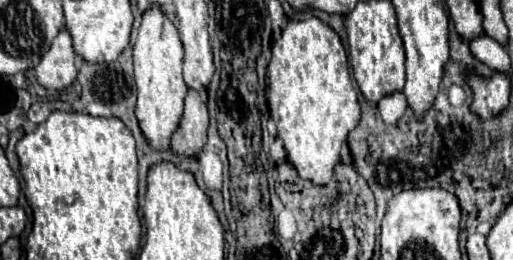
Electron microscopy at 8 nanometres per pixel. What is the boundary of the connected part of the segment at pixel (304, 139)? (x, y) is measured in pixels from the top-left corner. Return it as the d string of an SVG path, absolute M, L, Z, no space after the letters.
M316 16L290 20L282 36L272 44L266 80L268 108L290 164L302 178L316 184L330 182L334 166L340 162L340 146L360 122L357 91L348 74L348 58L340 36Z

